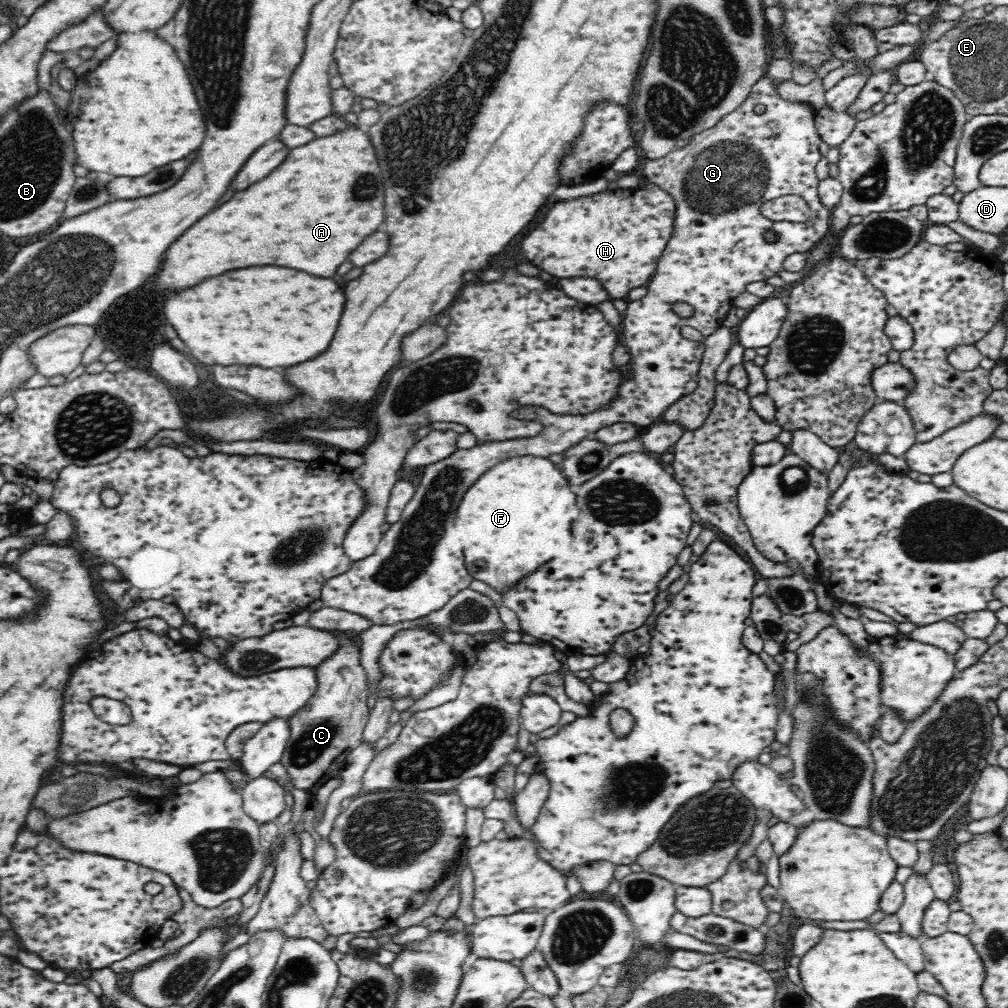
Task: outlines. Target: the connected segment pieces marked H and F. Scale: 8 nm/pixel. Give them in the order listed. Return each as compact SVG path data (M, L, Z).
M646 180L644 185L638 185L634 188L620 188L613 184L608 186L606 190L595 195L583 196L569 201L557 201L554 203L554 206L552 206L548 214L546 214L546 218L542 220L542 223L538 224L538 227L534 228L534 230L528 234L528 238L522 242L522 254L524 254L524 258L526 258L528 263L537 266L540 271L547 272L556 279L593 278L594 280L597 280L607 292L608 300L610 302L616 302L616 300L627 302L628 296L630 296L630 292L632 292L634 288L642 288L642 286L646 286L648 280L651 280L652 276L654 276L660 262L660 256L662 256L662 253L666 250L668 241L672 238L672 233L674 232L674 220L676 220L676 201L674 201L674 197L654 182Z
M526 456L523 458L505 461L499 466L490 468L490 472L482 474L482 478L478 478L478 480L480 480L480 482L476 482L470 490L466 490L466 494L464 494L462 502L460 502L460 506L458 506L458 510L456 512L457 516L455 521L455 530L464 541L463 557L468 574L472 575L473 580L484 582L484 584L490 586L494 592L498 592L498 594L502 595L504 592L514 590L514 586L518 586L518 584L520 584L526 576L534 574L534 572L536 572L540 566L544 566L548 560L552 560L552 558L556 558L570 549L572 526L579 512L576 503L577 498L575 493L570 490L570 485L567 483L565 476L561 473L561 471L554 467L550 460L546 458Z

